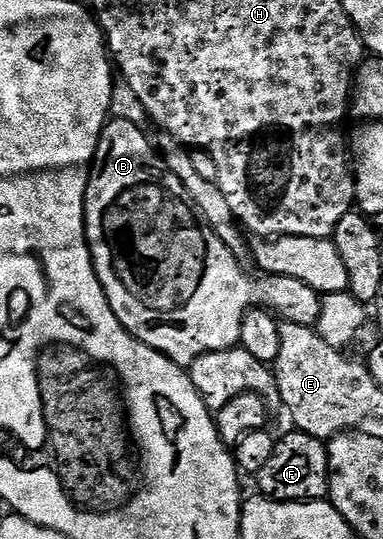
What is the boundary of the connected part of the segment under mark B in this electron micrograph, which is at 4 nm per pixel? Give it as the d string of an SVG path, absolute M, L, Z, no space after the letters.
M108 120L103 133L99 137L99 146L95 152L95 158L91 161L91 168L87 175L87 194L83 200L83 223L87 231L87 246L91 248L91 261L95 264L95 274L101 283L101 287L107 296L109 307L113 315L121 323L121 327L130 337L135 337L141 343L145 343L149 348L156 349L161 355L165 355L174 365L189 367L195 360L206 353L220 353L226 349L234 349L239 345L241 335L241 323L249 310L262 307L275 314L276 318L295 323L297 325L318 326L321 315L321 297L315 292L313 287L301 283L299 279L289 279L288 277L271 277L263 279L267 281L253 281L243 274L244 266L217 239L217 235L203 222L203 218L195 212L194 205L186 198L185 187L177 178L173 177L167 166L163 164L156 146L151 145L151 141L134 125L131 121Z

